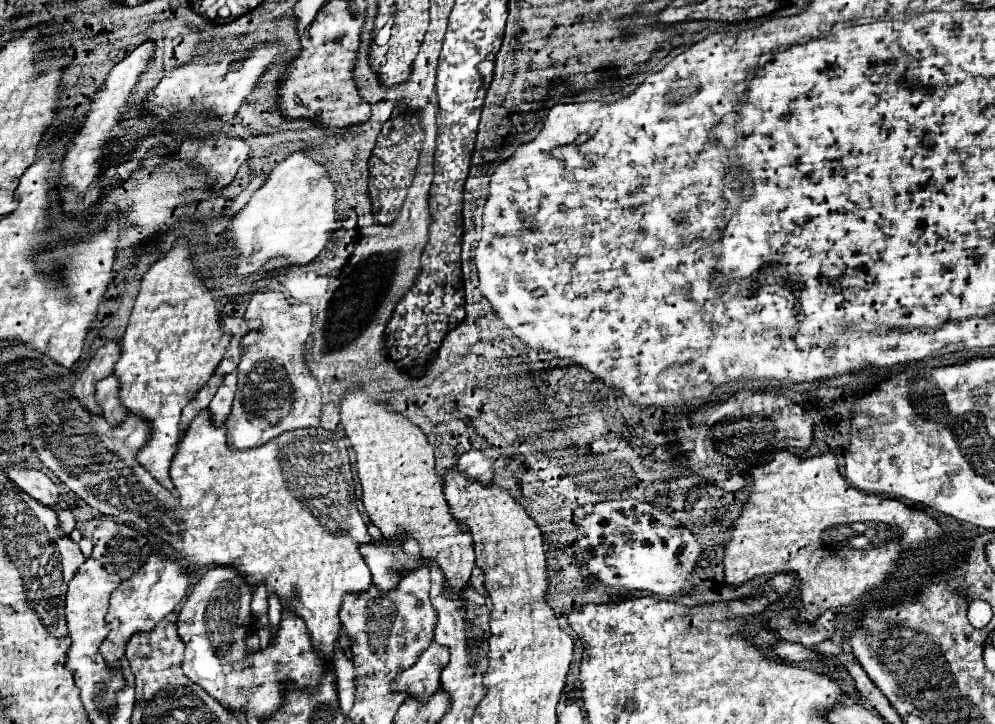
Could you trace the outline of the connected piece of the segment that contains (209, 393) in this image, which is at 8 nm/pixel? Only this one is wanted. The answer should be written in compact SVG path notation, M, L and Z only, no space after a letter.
M212 375L212 379L208 381L208 385L204 385L204 387L198 391L196 399L192 399L192 401L184 407L182 419L180 419L180 435L184 435L186 429L190 427L190 423L194 421L194 417L196 417L200 411L204 411L204 409L208 407L208 403L212 401L216 389L220 387L220 383L222 383L222 379L220 379L218 375Z

